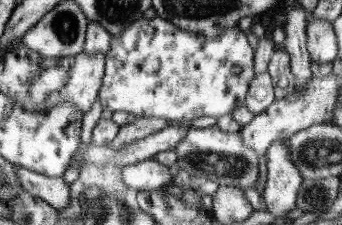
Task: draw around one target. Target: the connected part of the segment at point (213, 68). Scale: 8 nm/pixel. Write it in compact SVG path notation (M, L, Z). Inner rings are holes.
M155 16L153 19L148 20L146 18L136 21L133 25L128 26L121 35L113 37L111 41L111 47L105 55L106 59L106 68L104 71L104 77L102 80L102 86L98 91L98 96L101 101L103 109L111 110L112 112L124 111L127 113L132 113L136 118L149 118L155 116L157 118L162 118L165 120L173 121L182 121L182 120L194 120L200 117L213 117L218 119L219 117L225 117L228 114L232 114L238 108L244 106L244 101L246 100L245 95L248 95L249 83L251 79L255 77L253 75L253 47L249 45L245 33L239 31L239 26L227 28L220 37L213 38L204 38L203 36L196 35L195 33L189 33L188 30L181 29L177 25L173 25L171 21L165 21L164 19ZM241 67L241 72L239 74L233 74L231 68Z

